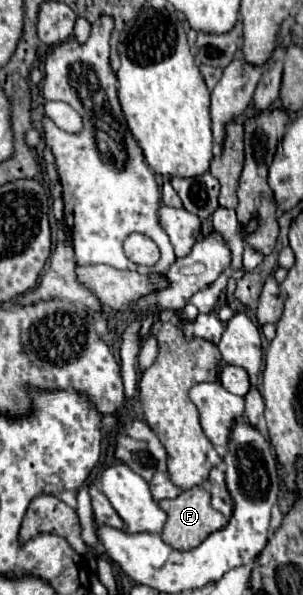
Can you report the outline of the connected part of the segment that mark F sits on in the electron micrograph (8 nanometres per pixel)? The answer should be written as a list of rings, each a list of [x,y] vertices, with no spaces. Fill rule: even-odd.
[[[202,486],[186,490],[178,498],[174,498],[174,500],[160,500],[158,504],[168,514],[162,538],[164,538],[164,542],[168,546],[172,546],[176,550],[196,548],[198,544],[202,544],[202,540],[206,540],[206,536],[210,536],[210,532],[222,530],[226,526],[226,520],[228,520],[226,516],[222,516],[218,510],[212,508],[212,504],[210,504],[210,492],[204,490]]]

